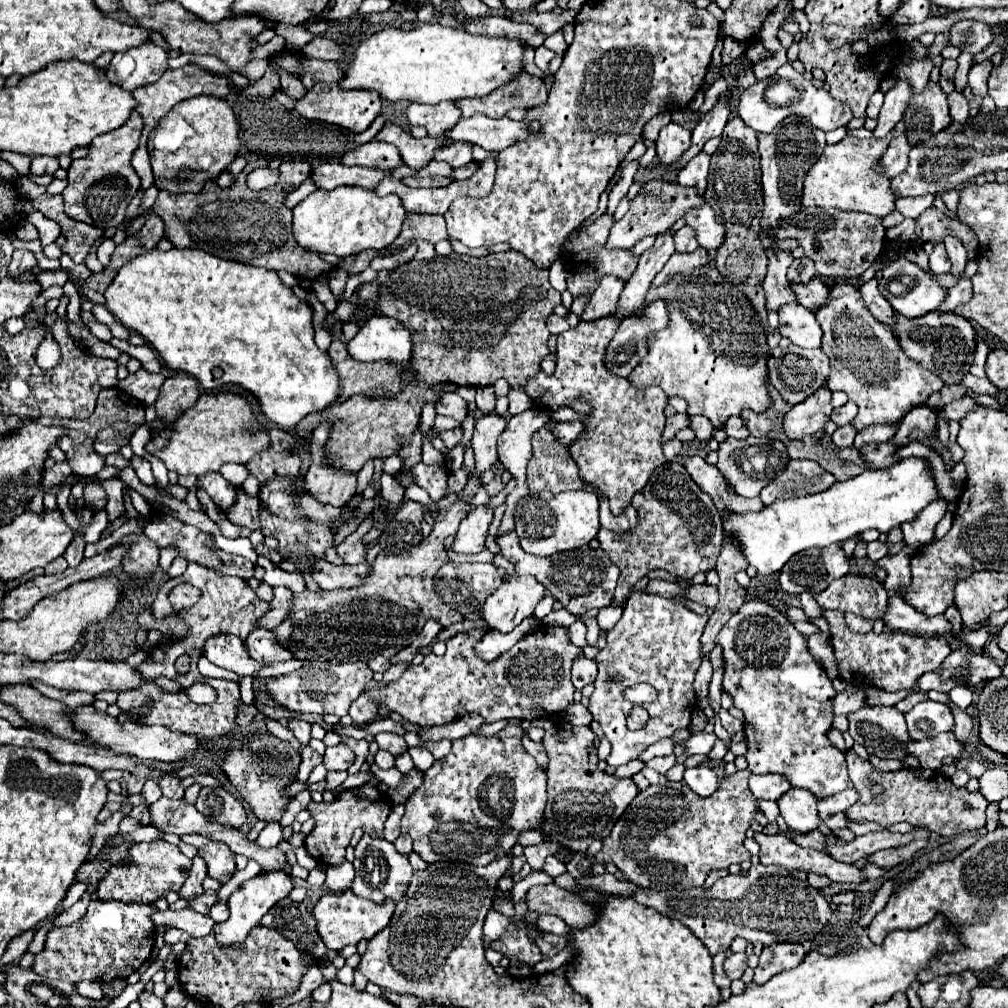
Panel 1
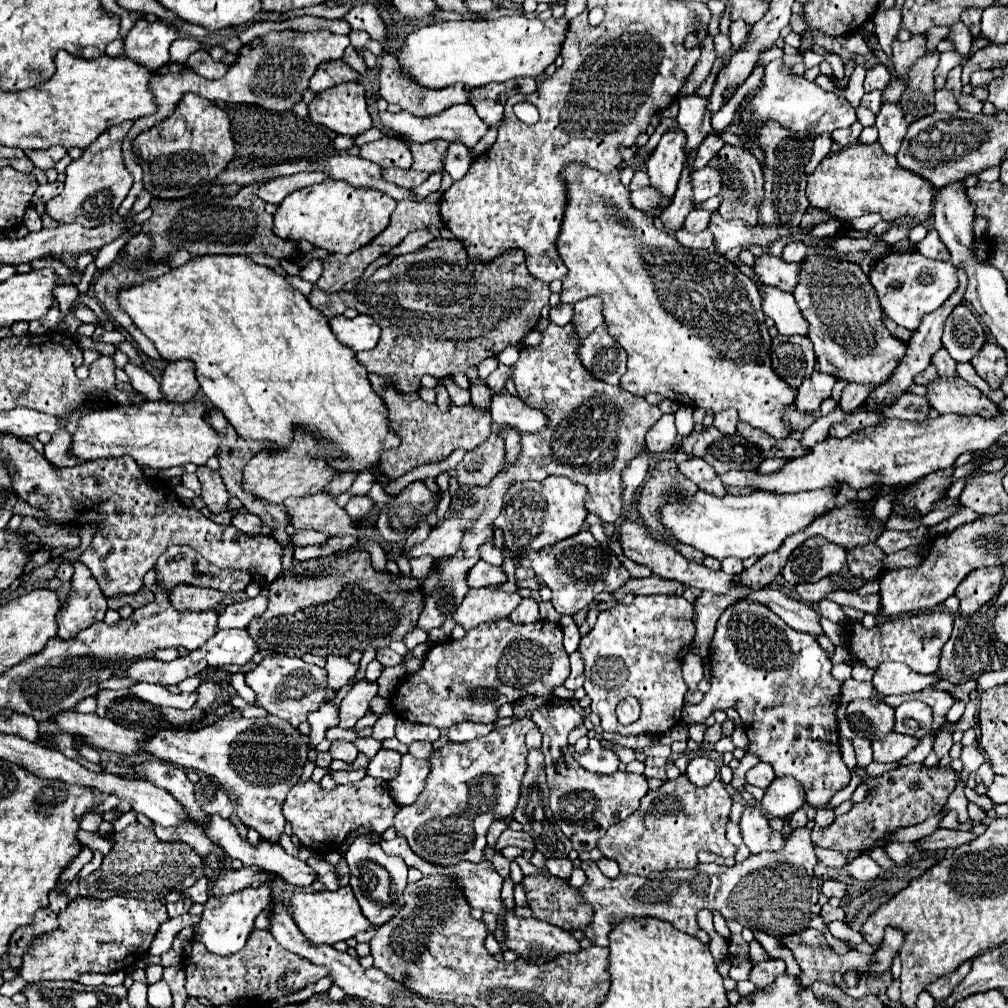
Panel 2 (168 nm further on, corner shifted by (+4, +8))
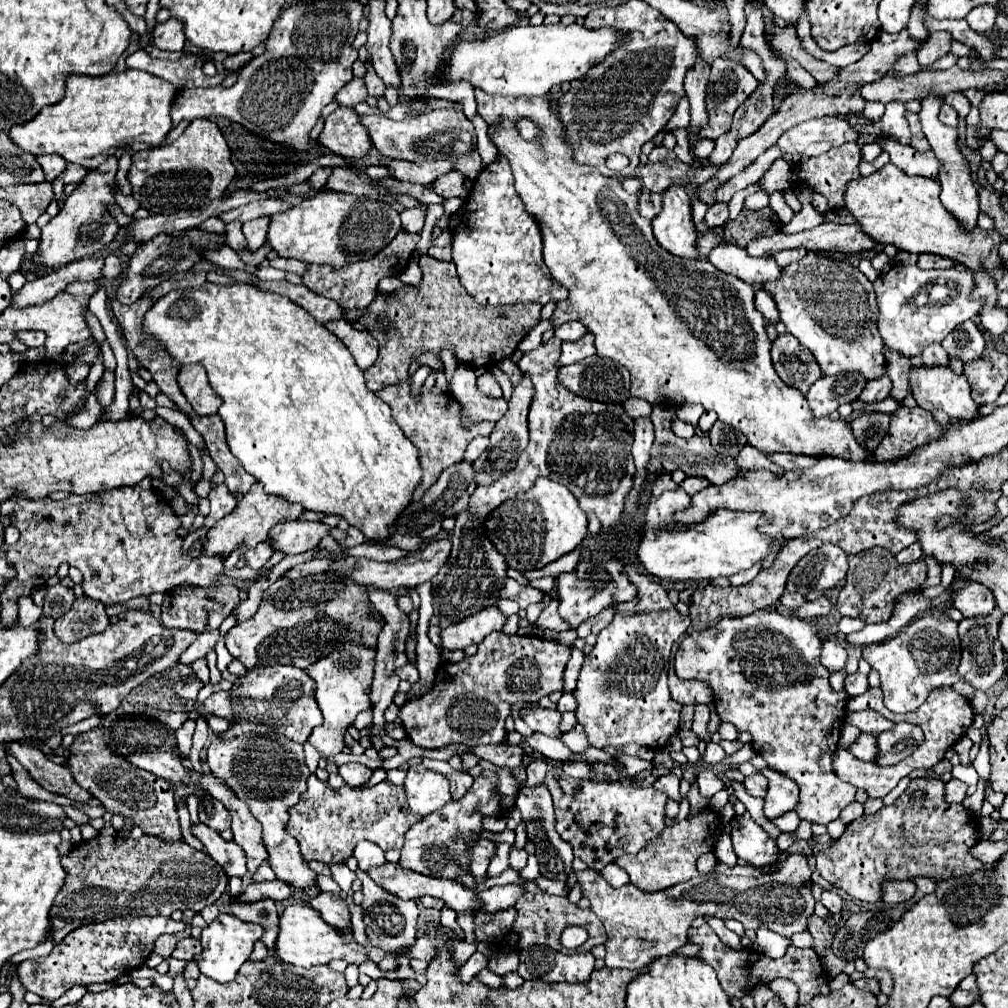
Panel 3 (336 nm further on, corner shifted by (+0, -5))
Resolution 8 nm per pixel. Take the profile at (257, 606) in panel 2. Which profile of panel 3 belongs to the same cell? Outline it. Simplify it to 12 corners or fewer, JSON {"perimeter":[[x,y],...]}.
{"perimeter":[[219,629],[201,633],[181,655],[179,663],[189,665],[205,657],[221,637]]}

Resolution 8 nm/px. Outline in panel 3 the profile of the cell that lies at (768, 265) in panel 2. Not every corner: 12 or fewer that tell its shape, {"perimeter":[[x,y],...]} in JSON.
{"perimeter":[[729,243],[709,261],[723,273],[757,287],[777,281],[773,257],[749,257]]}

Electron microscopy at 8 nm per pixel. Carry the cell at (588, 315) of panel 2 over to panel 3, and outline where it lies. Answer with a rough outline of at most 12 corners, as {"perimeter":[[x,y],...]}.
{"perimeter":[[591,331],[581,341],[563,341],[559,365],[577,363],[595,353]]}

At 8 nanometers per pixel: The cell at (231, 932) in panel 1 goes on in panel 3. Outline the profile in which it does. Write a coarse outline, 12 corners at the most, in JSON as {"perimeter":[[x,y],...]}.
{"perimeter":[[221,913],[201,933],[203,975],[227,983],[265,929]]}

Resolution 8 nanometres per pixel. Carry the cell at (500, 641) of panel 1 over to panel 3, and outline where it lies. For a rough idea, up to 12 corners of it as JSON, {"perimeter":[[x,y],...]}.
{"perimeter":[[557,599],[533,623],[535,633],[565,631],[569,625],[557,613]]}

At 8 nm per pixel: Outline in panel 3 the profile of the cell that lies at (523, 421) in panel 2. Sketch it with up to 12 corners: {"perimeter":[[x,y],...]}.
{"perimeter":[[459,365],[449,383],[463,415],[499,421],[507,403],[477,391],[475,371]]}

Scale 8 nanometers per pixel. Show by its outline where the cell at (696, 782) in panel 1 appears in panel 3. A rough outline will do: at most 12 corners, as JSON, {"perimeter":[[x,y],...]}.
{"perimeter":[[705,769],[697,775],[699,793],[713,797],[725,787],[717,773]]}

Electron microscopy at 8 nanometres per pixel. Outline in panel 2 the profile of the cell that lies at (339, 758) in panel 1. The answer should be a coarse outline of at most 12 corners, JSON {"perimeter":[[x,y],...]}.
{"perimeter":[[335,740],[331,756],[351,764],[357,758],[353,742]]}

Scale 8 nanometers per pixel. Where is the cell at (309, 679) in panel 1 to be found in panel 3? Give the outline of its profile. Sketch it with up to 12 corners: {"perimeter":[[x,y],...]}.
{"perimeter":[[257,667],[213,693],[211,715],[241,733],[305,743],[321,725],[313,679]]}

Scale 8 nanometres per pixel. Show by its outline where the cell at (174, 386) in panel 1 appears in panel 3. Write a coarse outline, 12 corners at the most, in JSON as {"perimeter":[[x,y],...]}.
{"perimeter":[[199,363],[183,365],[177,383],[197,415],[213,415],[221,399]]}

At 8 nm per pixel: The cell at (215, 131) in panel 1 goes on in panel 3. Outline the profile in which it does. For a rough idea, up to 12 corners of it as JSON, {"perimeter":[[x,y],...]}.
{"perimeter":[[219,127],[133,155],[127,179],[149,213],[219,199],[235,177]]}

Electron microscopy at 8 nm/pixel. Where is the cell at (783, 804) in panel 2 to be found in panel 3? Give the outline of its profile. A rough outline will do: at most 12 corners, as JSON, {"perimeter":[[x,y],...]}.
{"perimeter":[[771,769],[765,817],[793,811],[799,797],[797,783]]}

